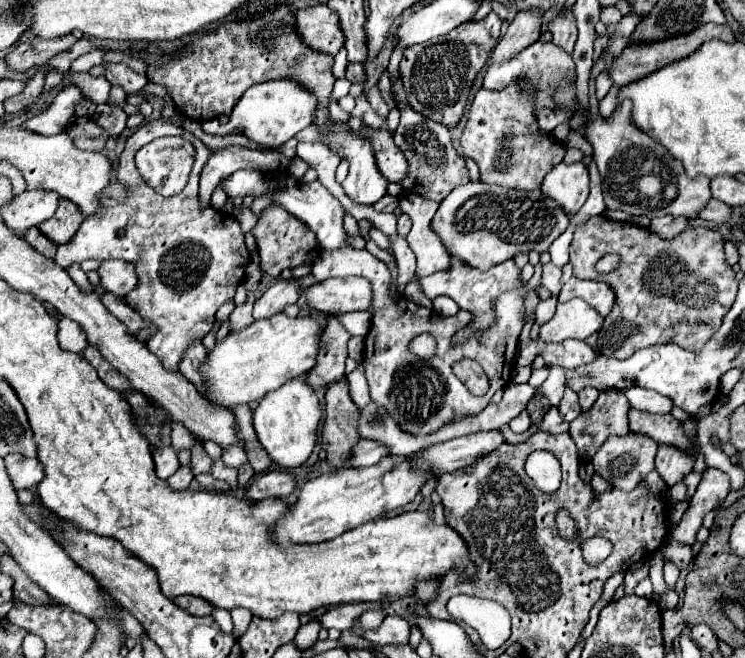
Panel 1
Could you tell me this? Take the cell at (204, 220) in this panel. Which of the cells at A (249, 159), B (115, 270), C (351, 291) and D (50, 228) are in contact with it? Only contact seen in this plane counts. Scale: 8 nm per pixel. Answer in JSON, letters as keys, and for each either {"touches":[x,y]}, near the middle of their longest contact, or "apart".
{"A":{"touches":[198,184]},"B":{"touches":[132,265]},"C":"apart","D":{"touches":[73,235]}}

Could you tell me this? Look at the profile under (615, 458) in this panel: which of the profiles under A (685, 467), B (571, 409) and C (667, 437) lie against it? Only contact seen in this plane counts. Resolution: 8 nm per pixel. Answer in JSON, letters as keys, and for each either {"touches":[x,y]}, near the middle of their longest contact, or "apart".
{"A":{"touches":[655,456]},"B":"apart","C":{"touches":[645,436]}}

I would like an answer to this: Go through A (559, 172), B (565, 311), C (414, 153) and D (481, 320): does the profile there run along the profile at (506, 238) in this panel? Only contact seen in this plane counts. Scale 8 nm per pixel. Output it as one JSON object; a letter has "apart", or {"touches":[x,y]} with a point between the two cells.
{"A":{"touches":[555,201]},"B":"apart","C":{"touches":[453,189]},"D":{"touches":[478,268]}}

